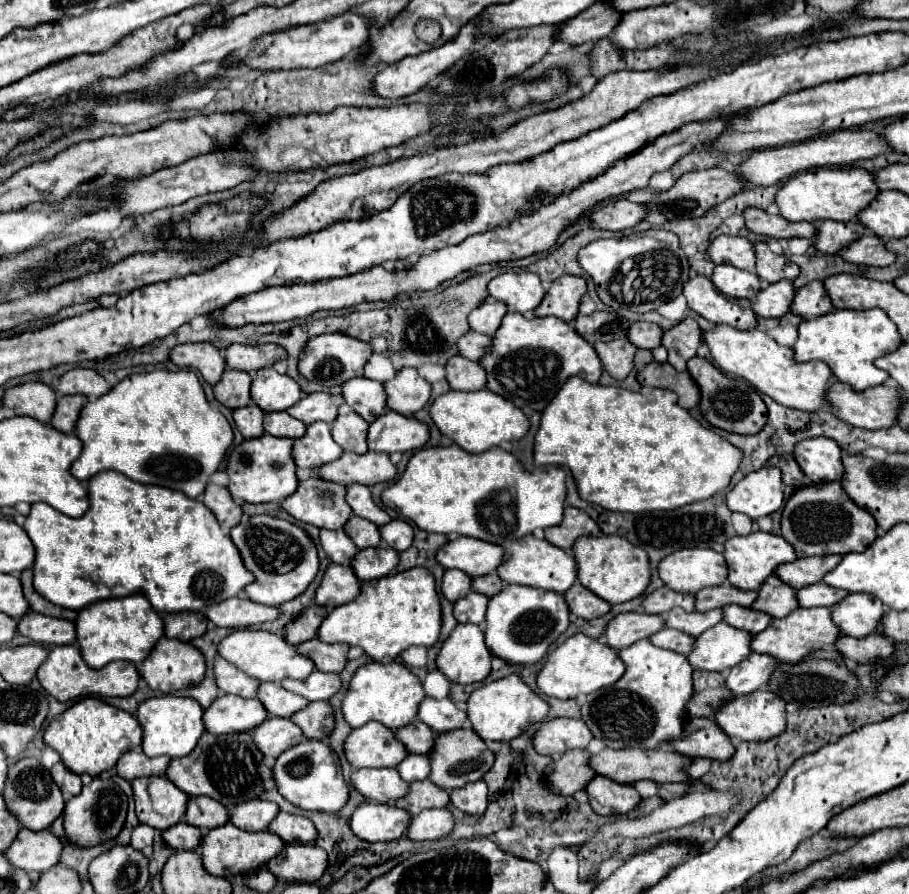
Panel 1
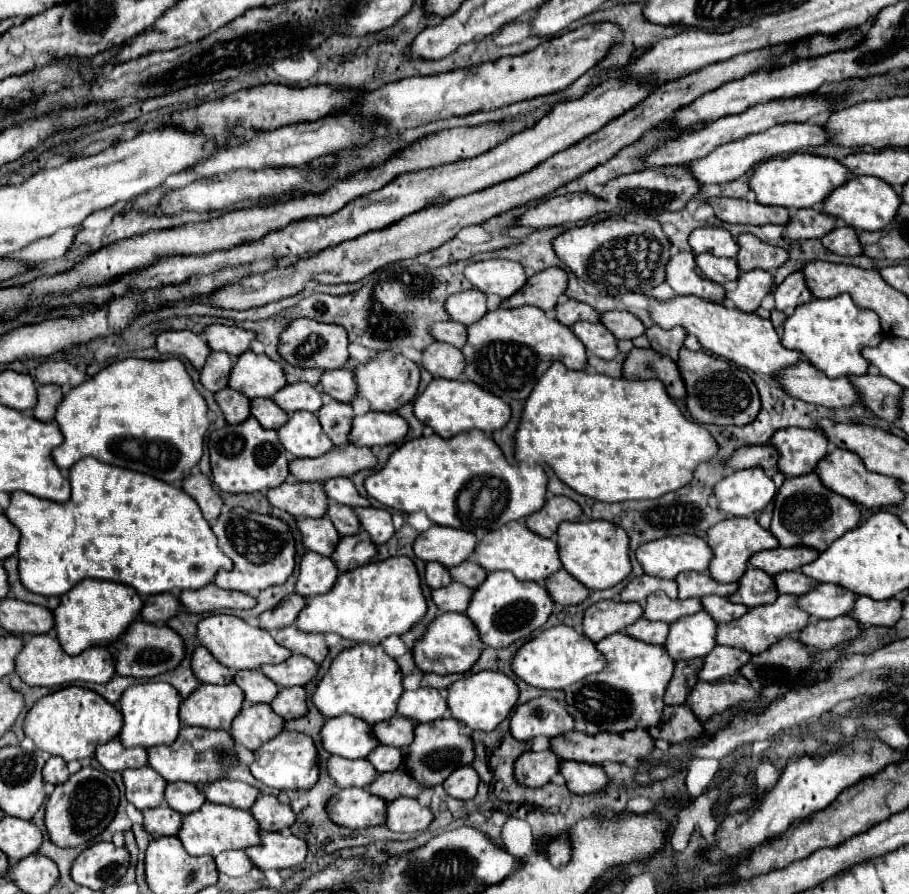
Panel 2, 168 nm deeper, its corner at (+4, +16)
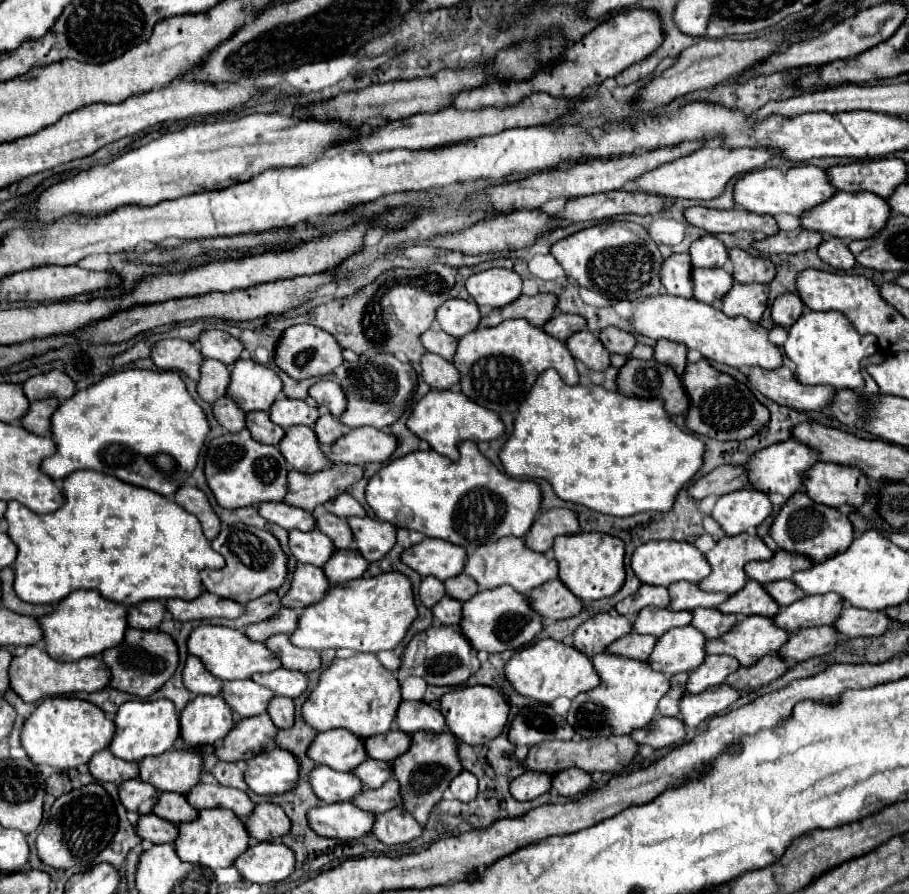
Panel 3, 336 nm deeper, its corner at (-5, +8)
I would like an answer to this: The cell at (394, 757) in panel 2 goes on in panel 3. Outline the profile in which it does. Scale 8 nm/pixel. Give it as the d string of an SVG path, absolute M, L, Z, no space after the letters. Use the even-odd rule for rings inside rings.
M364 760L354 774L368 786L368 788L380 788L384 780L392 778L392 762L384 760Z

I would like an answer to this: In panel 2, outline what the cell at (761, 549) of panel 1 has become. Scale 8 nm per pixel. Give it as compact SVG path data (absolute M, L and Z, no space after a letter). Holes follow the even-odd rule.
M727 518L727 520L721 520L719 524L715 524L713 528L707 530L707 544L713 550L713 560L709 562L709 576L715 582L721 582L721 580L739 582L743 572L747 570L747 562L749 562L751 554L761 552L761 550L771 550L771 548L779 546L775 536L771 536L769 530L763 530L757 524L755 518L747 518L747 520Z

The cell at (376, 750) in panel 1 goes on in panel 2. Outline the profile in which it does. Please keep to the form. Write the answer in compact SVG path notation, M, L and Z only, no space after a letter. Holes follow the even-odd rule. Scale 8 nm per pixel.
M347 714L325 720L321 728L321 744L329 754L351 760L365 758L375 746L379 746L377 740L371 740L371 726Z

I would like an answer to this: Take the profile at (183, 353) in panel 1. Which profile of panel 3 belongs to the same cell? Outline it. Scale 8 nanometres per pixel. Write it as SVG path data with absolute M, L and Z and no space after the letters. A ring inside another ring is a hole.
M160 340L154 350L152 350L152 360L158 368L162 370L176 370L176 372L184 372L188 374L192 380L200 378L200 364L204 362L204 356L200 356L198 348L192 342L186 340Z

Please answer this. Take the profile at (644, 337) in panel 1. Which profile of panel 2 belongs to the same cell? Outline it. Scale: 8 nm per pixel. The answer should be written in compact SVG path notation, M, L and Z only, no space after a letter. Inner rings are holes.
M615 310L615 312L601 314L601 324L603 324L605 328L609 328L609 332L611 332L617 340L623 340L623 338L633 340L633 338L637 338L637 336L641 336L641 334L645 332L641 320L635 318L635 316L629 314L629 312L625 312L625 310L623 310L623 312Z

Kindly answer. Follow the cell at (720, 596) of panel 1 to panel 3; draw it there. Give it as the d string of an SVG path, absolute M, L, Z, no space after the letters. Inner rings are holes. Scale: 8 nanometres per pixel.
M676 582L668 590L672 598L672 610L694 610L698 606L718 608L724 600L728 600L728 596L720 592L704 592L702 588L696 588L696 584L692 582Z

